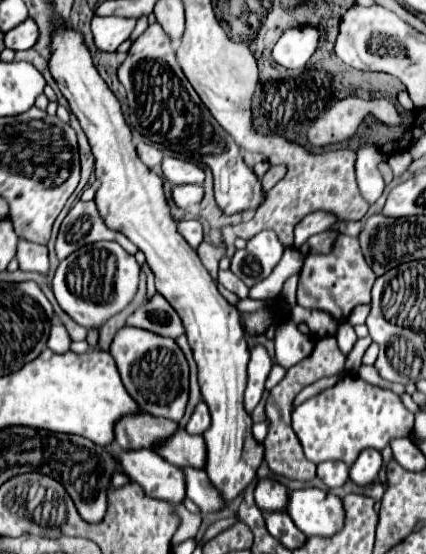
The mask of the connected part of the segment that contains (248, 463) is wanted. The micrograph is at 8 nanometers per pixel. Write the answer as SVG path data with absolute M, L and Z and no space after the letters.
M53 17L51 21L49 71L89 139L99 183L95 205L109 229L129 237L145 253L147 265L155 275L157 291L173 305L183 321L197 363L201 397L211 413L211 425L203 433L207 445L205 473L221 497L233 501L255 479L257 467L263 461L263 445L253 439L253 421L243 409L249 347L241 327L241 313L217 291L217 283L203 267L197 251L177 231L177 221L169 213L163 193L163 181L137 157L121 105L95 69L91 53L83 43L83 33L71 29L61 17Z

